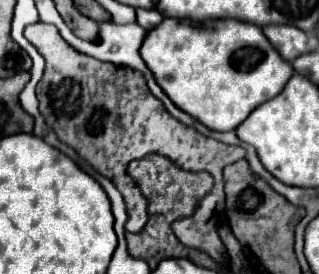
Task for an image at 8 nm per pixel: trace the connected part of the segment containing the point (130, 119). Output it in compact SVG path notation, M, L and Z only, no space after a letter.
M33 23L25 29L23 35L31 45L35 45L47 63L45 73L37 85L39 111L59 141L71 145L81 159L85 159L97 173L111 179L119 189L129 213L125 225L129 233L139 233L147 223L147 203L135 181L127 175L127 165L133 159L141 159L147 153L163 155L185 171L211 173L215 179L211 193L215 189L223 191L223 167L243 159L245 149L223 145L175 121L163 103L149 93L147 83L139 71L103 63L69 49L63 37L59 37L55 25Z

